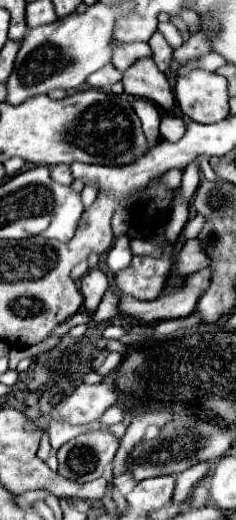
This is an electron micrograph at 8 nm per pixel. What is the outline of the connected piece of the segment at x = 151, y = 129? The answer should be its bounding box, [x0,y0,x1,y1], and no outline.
[134,99,160,147]

